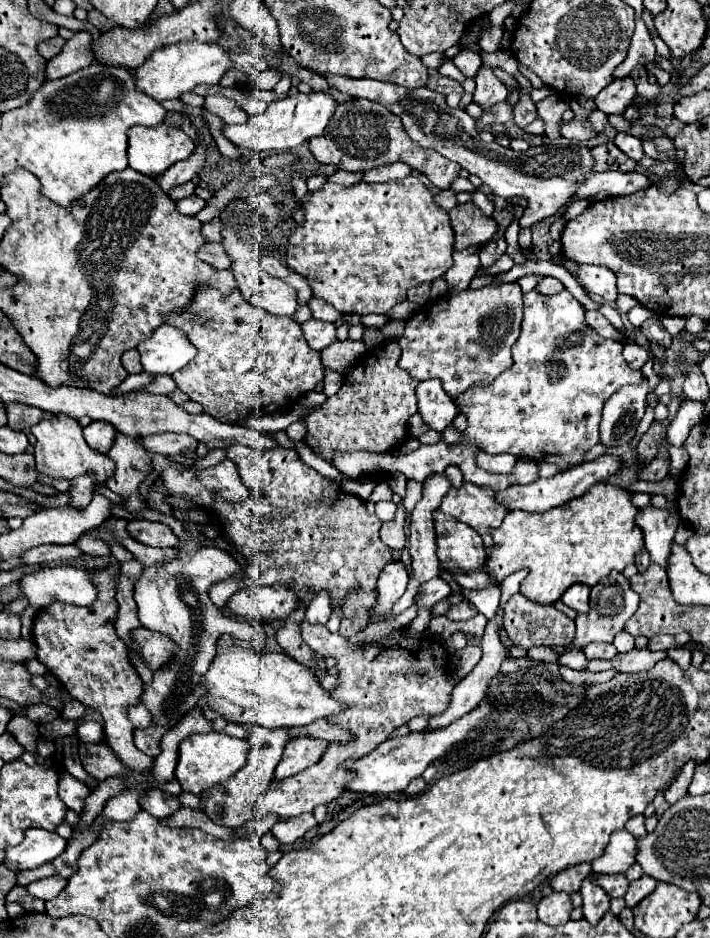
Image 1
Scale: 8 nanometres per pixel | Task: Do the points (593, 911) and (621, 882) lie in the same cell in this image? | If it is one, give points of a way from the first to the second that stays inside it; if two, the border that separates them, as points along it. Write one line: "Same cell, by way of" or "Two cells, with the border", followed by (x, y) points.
Two cells, with the border (593, 876), (594, 880), (612, 898)

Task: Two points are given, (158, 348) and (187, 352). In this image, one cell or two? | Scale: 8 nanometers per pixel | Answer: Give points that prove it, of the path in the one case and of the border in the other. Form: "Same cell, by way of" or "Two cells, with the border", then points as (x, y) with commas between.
Same cell, by way of (172, 352)

